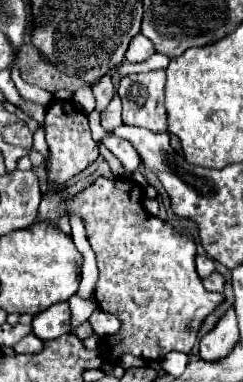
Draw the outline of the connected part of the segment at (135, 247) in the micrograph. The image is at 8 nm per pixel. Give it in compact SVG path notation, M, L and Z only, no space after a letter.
M97 178L95 184L85 188L81 194L77 194L73 200L59 200L57 194L47 194L41 200L39 206L39 218L47 218L57 222L61 214L79 214L85 222L87 240L97 256L97 268L99 268L99 280L95 286L95 302L101 310L115 314L121 320L121 330L115 336L107 336L101 340L103 358L107 358L109 364L117 364L123 354L133 354L143 360L161 360L167 352L185 352L189 354L199 328L203 320L225 302L225 294L207 292L201 284L201 278L195 270L195 242L187 236L181 236L175 232L167 222L147 214L141 206L141 188L125 178L117 180L105 180Z

